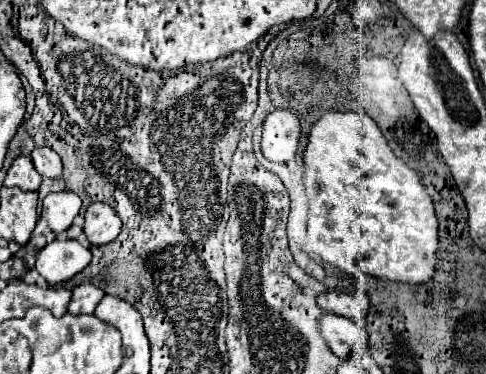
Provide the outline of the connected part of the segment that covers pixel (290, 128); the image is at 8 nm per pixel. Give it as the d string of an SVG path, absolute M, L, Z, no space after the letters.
M274 110L264 120L262 140L260 140L260 130L254 132L252 144L262 146L262 152L254 156L264 154L272 162L294 160L298 136L300 136L300 126L296 116L290 110Z

